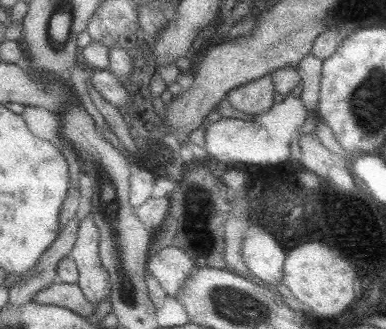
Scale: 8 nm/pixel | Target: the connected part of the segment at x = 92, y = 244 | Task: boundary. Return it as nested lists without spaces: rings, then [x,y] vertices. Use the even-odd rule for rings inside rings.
[[[91,215],[80,221],[77,239],[70,255],[78,269],[77,283],[85,298],[97,309],[111,295],[112,288],[108,271],[103,267],[100,258],[99,229]]]

